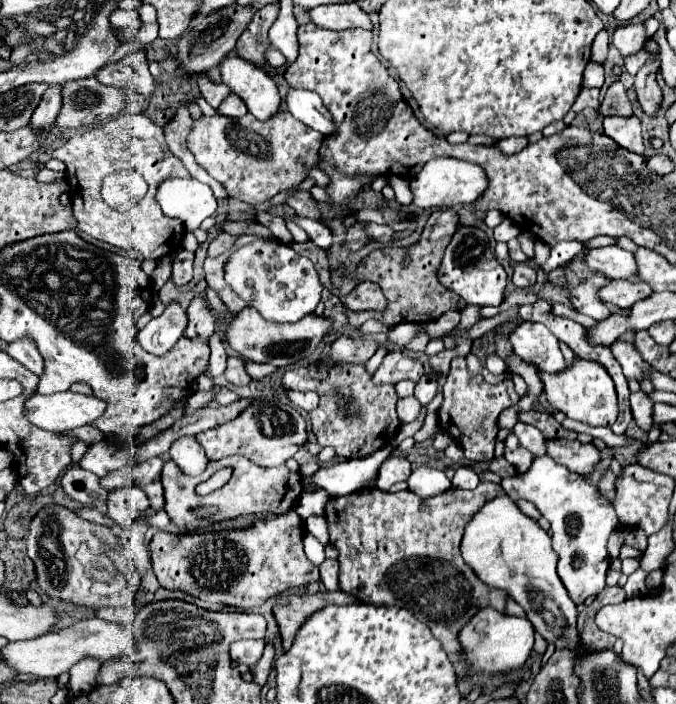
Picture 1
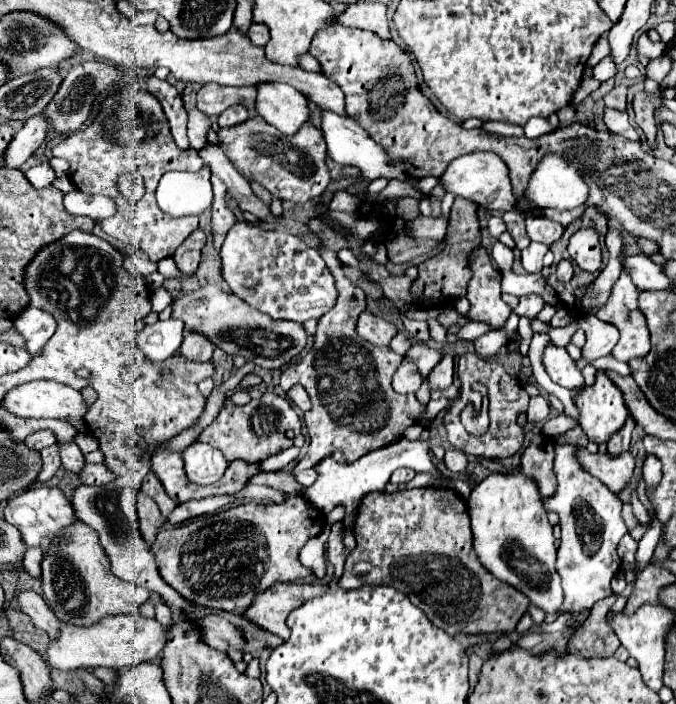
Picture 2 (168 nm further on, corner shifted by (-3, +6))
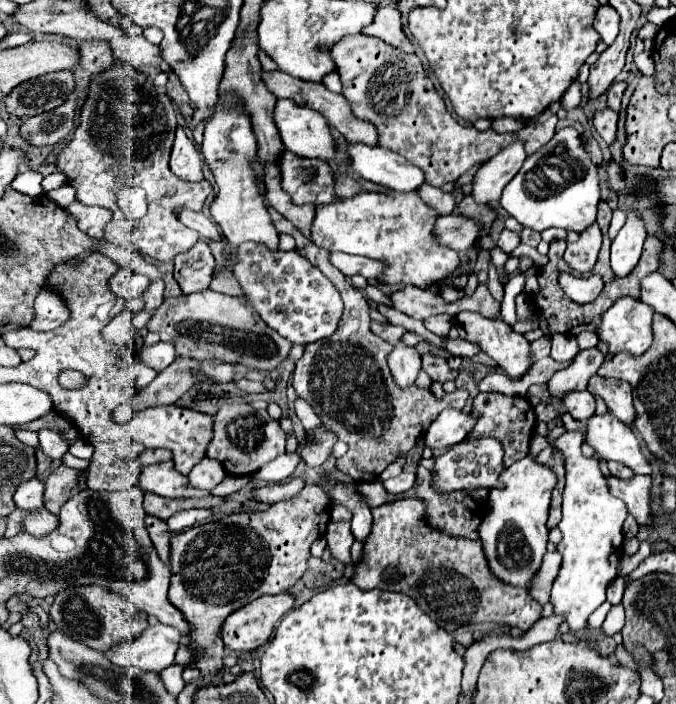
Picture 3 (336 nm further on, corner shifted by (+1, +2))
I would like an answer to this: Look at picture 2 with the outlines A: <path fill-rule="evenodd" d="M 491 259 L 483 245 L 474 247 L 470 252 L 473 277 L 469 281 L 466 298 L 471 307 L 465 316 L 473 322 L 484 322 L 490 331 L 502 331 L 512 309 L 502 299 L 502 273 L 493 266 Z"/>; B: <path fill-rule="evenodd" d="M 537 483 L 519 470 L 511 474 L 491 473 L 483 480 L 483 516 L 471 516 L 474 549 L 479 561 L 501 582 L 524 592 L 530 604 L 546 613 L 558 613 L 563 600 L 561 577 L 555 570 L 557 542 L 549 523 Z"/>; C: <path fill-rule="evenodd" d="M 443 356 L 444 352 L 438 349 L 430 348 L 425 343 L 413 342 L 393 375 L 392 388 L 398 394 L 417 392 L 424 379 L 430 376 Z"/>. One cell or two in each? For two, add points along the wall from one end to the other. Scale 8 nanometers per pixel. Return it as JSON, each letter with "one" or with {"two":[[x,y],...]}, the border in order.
{"A":"one","B":"one","C":{"two":[[403,357],[411,360],[424,378]]}}

